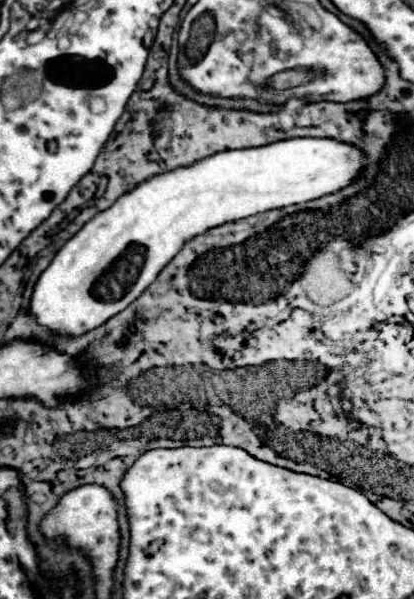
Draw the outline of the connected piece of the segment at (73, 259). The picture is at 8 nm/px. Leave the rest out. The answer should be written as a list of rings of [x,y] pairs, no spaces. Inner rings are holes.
[[[285,139],[263,147],[221,151],[185,167],[153,175],[133,191],[121,195],[115,205],[87,221],[53,257],[33,287],[29,315],[43,327],[65,337],[85,335],[113,315],[129,307],[161,273],[161,269],[183,249],[183,245],[205,231],[229,221],[239,221],[271,209],[305,203],[339,191],[361,173],[361,151],[337,139]]]

